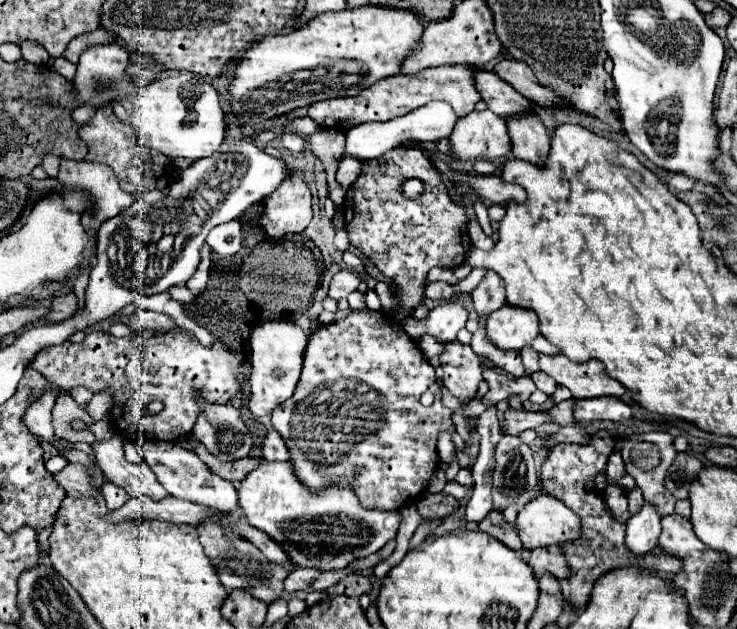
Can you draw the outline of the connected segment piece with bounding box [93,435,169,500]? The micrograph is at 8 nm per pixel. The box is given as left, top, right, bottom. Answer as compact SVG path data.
M113 436L103 442L93 442L93 450L97 456L97 466L103 470L103 474L123 490L131 498L137 496L149 496L151 500L167 498L169 492L161 488L155 474L145 462L131 464L125 460L123 452L123 440L119 436Z

